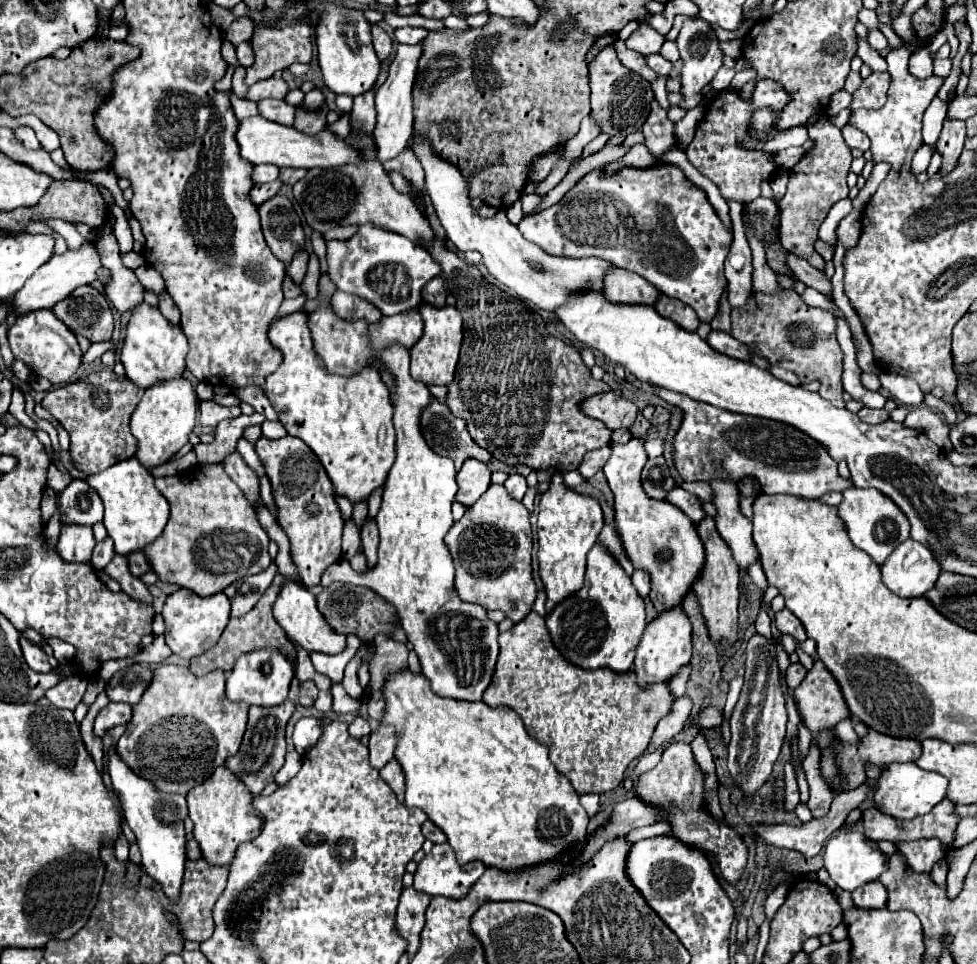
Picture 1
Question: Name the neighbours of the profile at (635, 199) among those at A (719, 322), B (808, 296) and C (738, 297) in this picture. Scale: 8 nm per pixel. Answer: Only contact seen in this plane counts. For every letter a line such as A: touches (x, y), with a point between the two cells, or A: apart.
A: touches (718, 305)
B: apart
C: touches (724, 261)

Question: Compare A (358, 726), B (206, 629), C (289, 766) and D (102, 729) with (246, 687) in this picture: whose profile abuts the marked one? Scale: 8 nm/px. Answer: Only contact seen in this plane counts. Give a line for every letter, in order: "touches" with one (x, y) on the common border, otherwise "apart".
A: apart
B: apart
C: apart
D: apart

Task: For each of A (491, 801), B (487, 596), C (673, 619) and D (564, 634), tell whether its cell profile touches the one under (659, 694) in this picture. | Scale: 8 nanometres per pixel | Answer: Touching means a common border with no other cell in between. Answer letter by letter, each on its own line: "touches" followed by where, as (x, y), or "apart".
A: touches (537, 741)
B: touches (523, 618)
C: touches (647, 684)
D: touches (574, 663)

